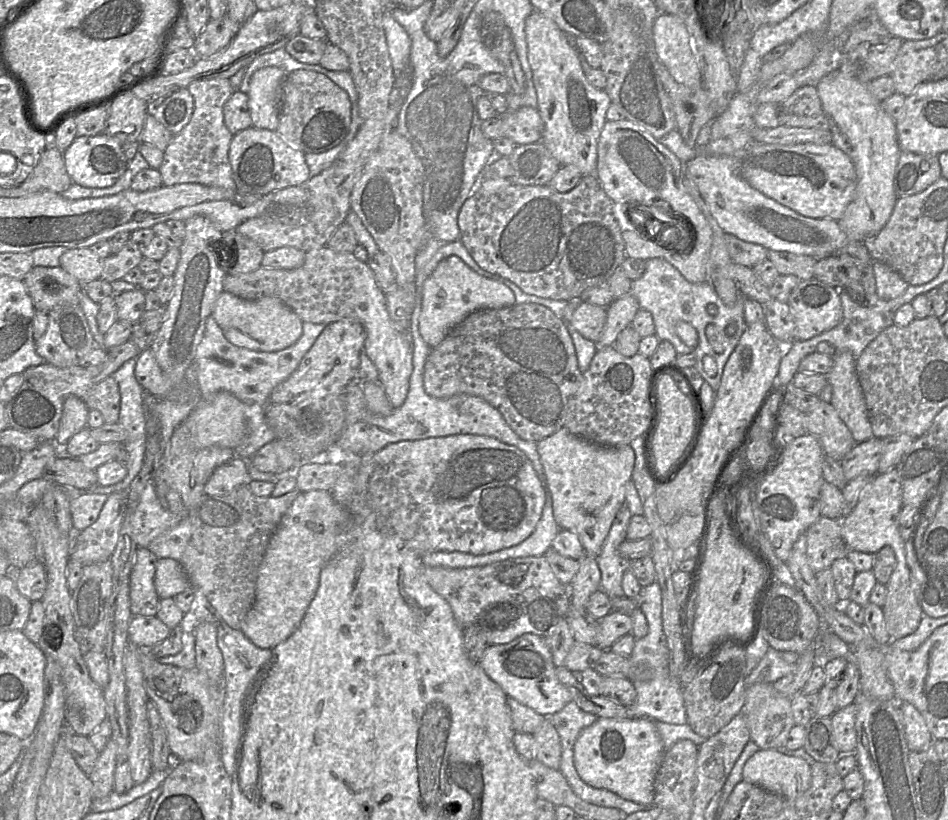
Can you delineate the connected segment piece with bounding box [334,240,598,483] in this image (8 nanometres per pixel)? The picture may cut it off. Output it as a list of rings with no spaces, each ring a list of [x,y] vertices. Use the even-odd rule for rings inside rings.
[[[460,240],[445,244],[441,246],[430,261],[424,266],[416,270],[416,304],[411,316],[411,327],[413,333],[413,371],[410,376],[410,385],[407,397],[404,403],[394,409],[390,415],[379,416],[371,413],[365,404],[364,392],[362,389],[362,382],[352,380],[345,389],[345,404],[346,404],[346,420],[343,431],[336,441],[334,446],[344,450],[350,459],[365,459],[377,451],[381,450],[387,445],[402,442],[402,441],[416,441],[433,437],[447,437],[453,435],[480,435],[496,438],[497,440],[514,446],[522,451],[531,461],[533,468],[537,475],[544,483],[544,470],[540,462],[540,457],[537,450],[537,443],[527,441],[520,438],[505,422],[500,412],[491,406],[482,398],[470,396],[466,394],[455,395],[449,398],[434,398],[428,395],[424,389],[424,366],[427,357],[431,351],[431,347],[424,341],[419,332],[419,317],[421,313],[421,288],[425,279],[433,272],[436,265],[444,258],[456,256],[462,260],[475,273],[497,281],[508,287],[514,294],[516,304],[534,303],[546,307],[552,311],[558,318],[566,322],[567,328],[573,341],[578,366],[581,372],[586,371],[590,363],[597,353],[598,348],[595,342],[584,338],[579,334],[564,317],[567,301],[557,301],[538,296],[530,295],[523,292],[511,281],[482,269],[470,256],[464,245]],[[460,405],[469,405],[468,413],[462,414],[459,412]]]

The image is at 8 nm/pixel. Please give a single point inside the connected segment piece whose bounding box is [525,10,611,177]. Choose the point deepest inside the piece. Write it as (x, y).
(573, 111)

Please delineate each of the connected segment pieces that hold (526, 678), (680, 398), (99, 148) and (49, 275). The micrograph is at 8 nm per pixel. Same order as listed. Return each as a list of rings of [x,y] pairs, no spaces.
[[[527,633],[507,644],[489,645],[479,665],[507,697],[515,699],[540,715],[551,716],[573,701],[568,689],[556,676],[552,653],[542,637]]]
[[[662,375],[655,383],[656,420],[648,438],[649,463],[654,472],[665,473],[681,456],[693,426],[693,410],[689,399],[677,388],[670,375]]]
[[[104,133],[76,137],[63,153],[65,167],[72,182],[88,188],[106,188],[114,185],[128,166],[122,147],[122,143]]]
[[[33,266],[22,280],[36,310],[48,313],[56,306],[79,305],[82,284],[61,267]]]

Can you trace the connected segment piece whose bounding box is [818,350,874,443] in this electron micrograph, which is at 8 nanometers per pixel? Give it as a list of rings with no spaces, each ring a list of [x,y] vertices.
[[[838,350],[832,358],[832,369],[826,375],[828,384],[824,388],[823,396],[818,397],[823,401],[829,401],[850,431],[855,442],[863,443],[874,436],[868,418],[865,398],[855,370],[855,360],[850,352],[842,350]]]

